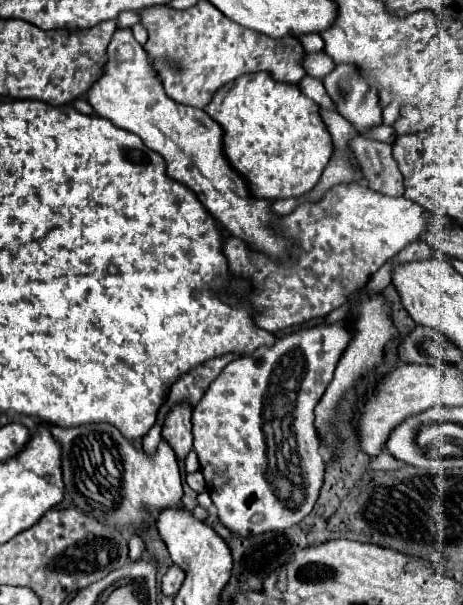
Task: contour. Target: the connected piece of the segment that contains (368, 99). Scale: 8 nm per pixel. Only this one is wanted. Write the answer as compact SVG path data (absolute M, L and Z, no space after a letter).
M336 64L334 70L326 74L322 84L338 114L346 116L358 134L366 134L374 126L382 126L378 90L370 86L366 92L366 78L362 78L362 72L358 68L350 64Z

